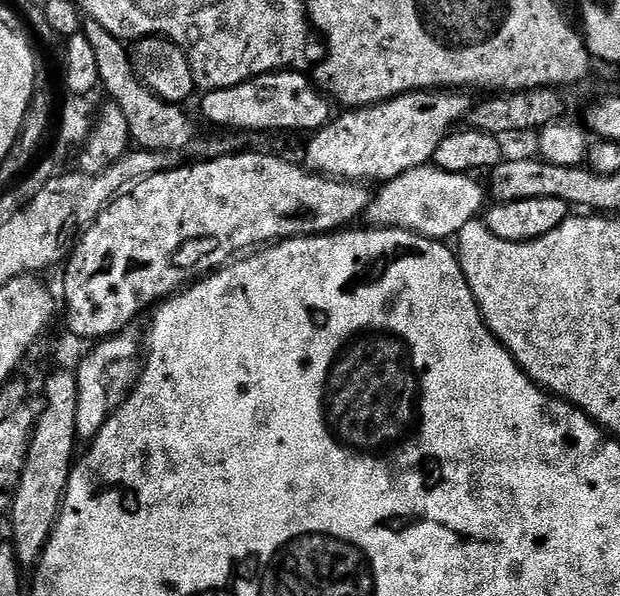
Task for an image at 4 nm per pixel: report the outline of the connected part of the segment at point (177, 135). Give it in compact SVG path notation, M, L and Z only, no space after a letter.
M86 18L83 23L83 34L95 52L95 61L99 68L97 78L100 90L106 91L108 98L119 105L125 115L130 140L143 151L172 151L181 153L184 147L193 143L193 123L185 116L185 107L168 103L154 95L137 75L133 67L133 56L130 48L122 40L116 39L99 21Z

